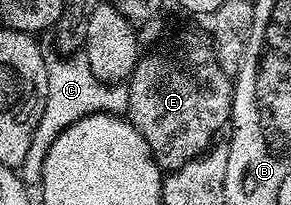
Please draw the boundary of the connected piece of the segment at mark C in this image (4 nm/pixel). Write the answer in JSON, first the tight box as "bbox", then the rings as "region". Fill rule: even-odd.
{"bbox":[17,53,129,189],"region":[[[75,53],[70,57],[61,58],[65,59],[48,58],[46,60],[47,100],[43,106],[41,121],[37,121],[37,129],[33,129],[33,141],[29,141],[29,153],[25,153],[25,161],[21,161],[21,165],[17,168],[17,174],[22,179],[23,186],[28,189],[34,189],[34,187],[35,189],[42,188],[45,157],[49,153],[53,141],[57,141],[57,137],[61,137],[61,133],[65,133],[65,129],[69,129],[69,125],[73,125],[78,119],[84,119],[87,115],[102,113],[104,115],[118,115],[123,117],[127,114],[129,93],[127,92],[126,86],[103,83],[97,77],[93,77],[93,69],[89,69],[89,61],[86,55],[82,53]]]}

